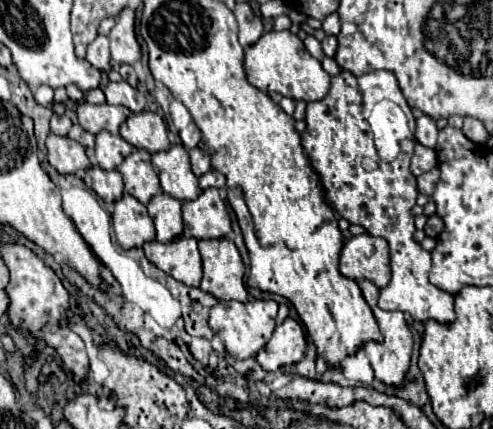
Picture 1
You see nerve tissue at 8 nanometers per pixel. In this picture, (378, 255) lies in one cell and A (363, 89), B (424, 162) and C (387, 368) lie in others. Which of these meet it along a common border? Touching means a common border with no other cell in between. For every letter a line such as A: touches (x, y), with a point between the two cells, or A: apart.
A: touches (389, 255)
B: apart
C: touches (370, 281)

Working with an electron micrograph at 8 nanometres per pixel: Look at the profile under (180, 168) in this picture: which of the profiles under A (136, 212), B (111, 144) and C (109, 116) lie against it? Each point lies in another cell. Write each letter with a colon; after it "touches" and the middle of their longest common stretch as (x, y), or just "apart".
A: apart
B: apart
C: apart

